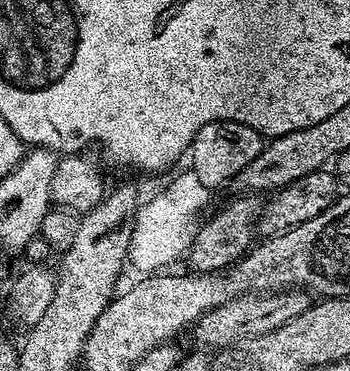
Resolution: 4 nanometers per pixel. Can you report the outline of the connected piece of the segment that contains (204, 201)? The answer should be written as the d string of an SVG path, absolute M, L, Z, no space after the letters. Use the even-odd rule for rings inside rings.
M192 169L181 171L158 195L142 202L137 208L136 219L131 233L128 262L142 263L149 273L169 269L176 259L184 260L189 254L189 247L197 235L201 210L209 203L210 188L195 177Z

